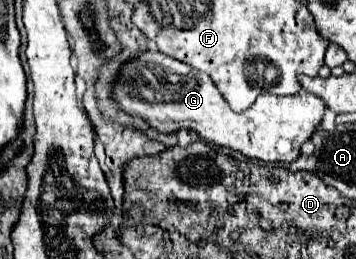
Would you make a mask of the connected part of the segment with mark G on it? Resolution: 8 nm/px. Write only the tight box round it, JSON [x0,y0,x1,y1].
[112,51,326,163]

